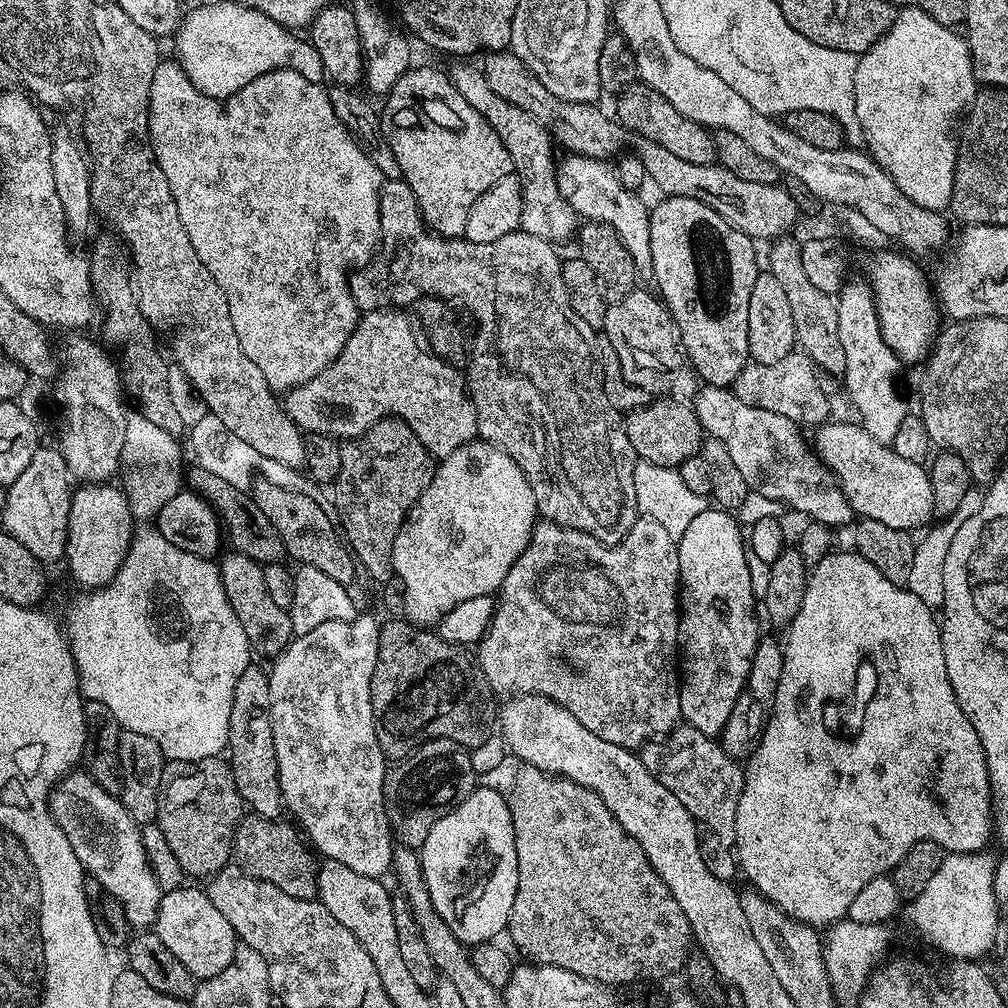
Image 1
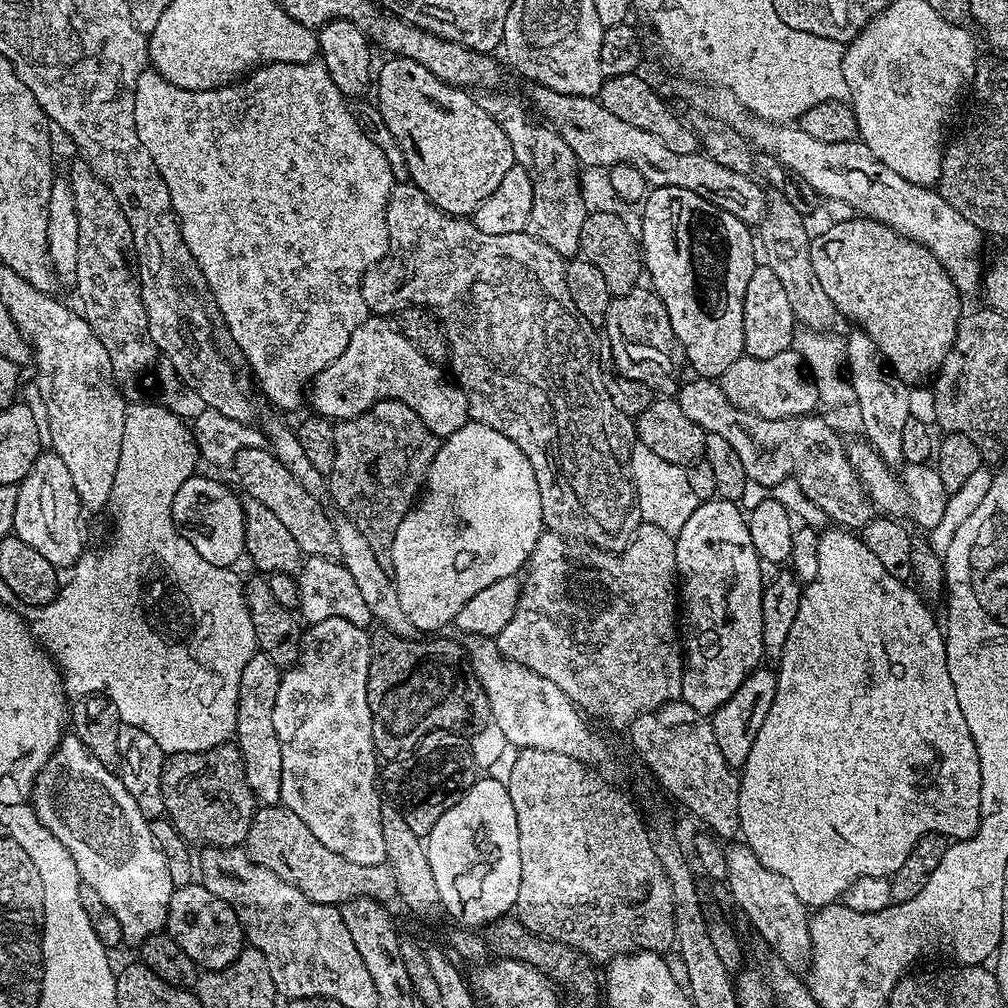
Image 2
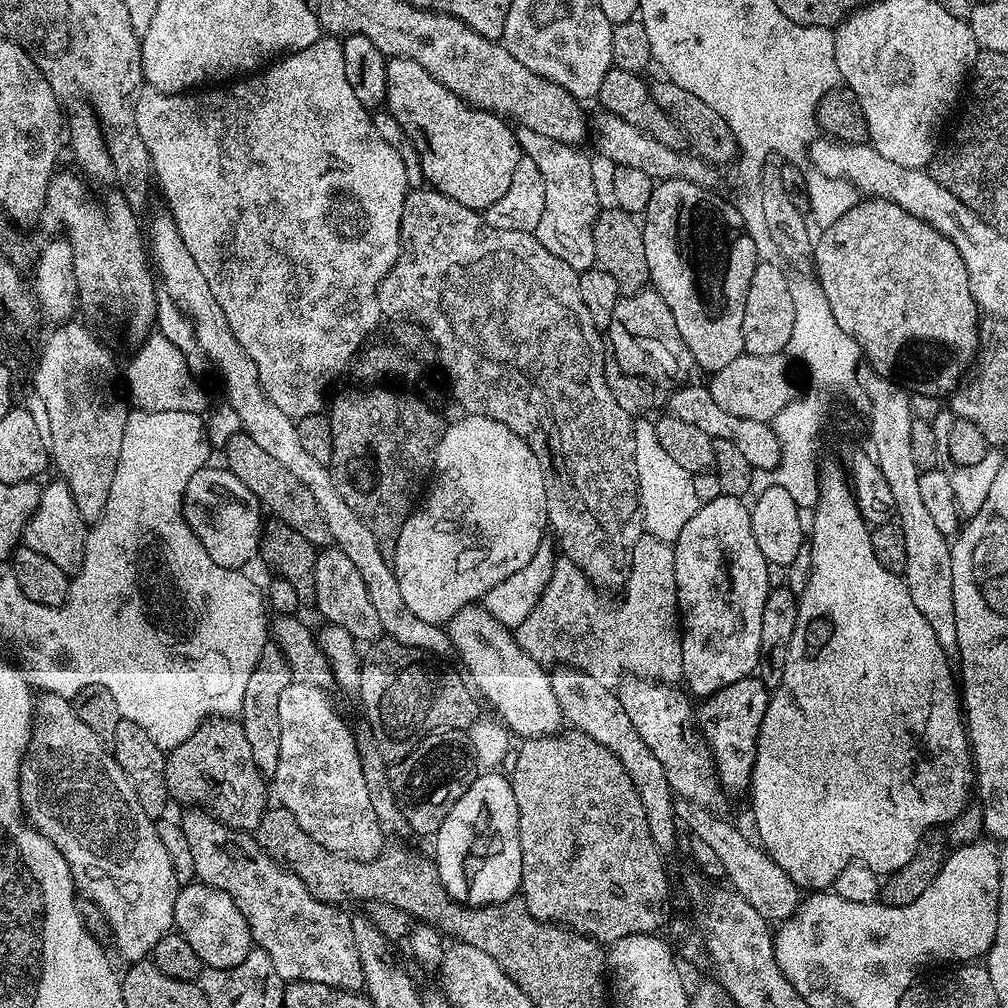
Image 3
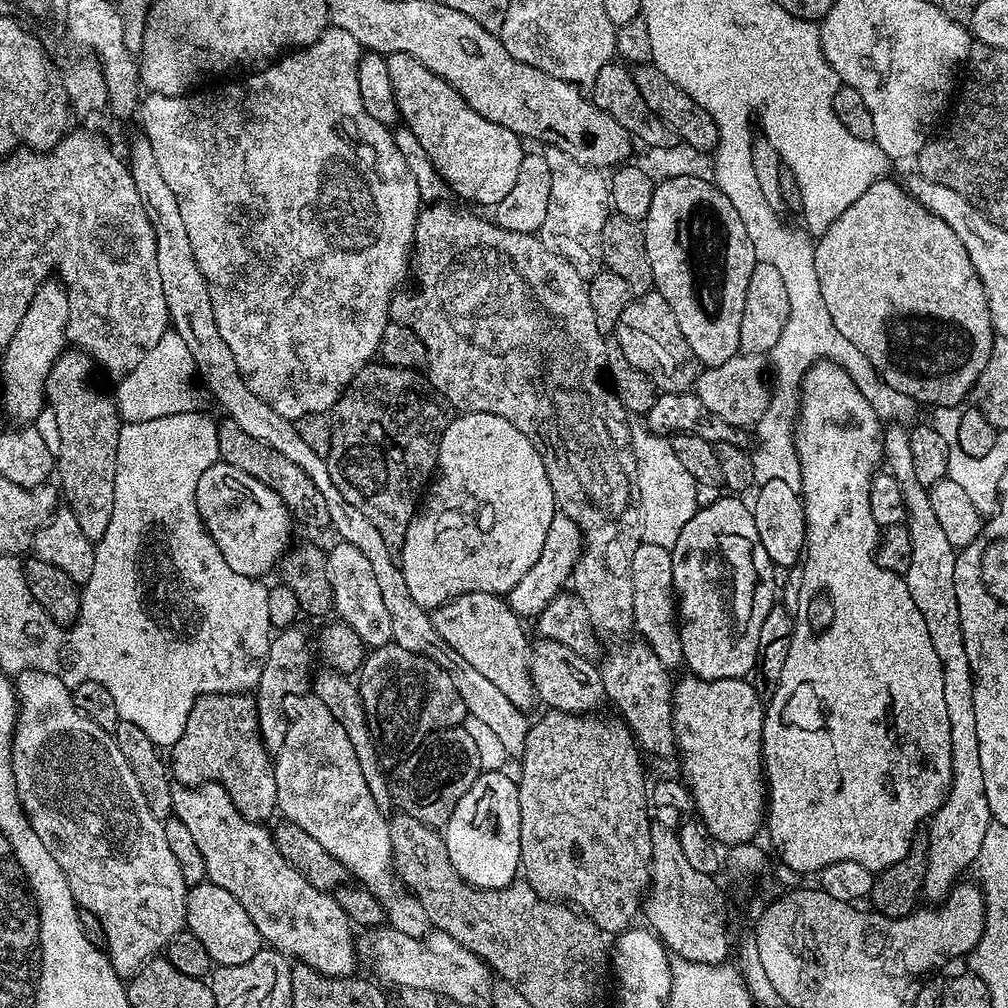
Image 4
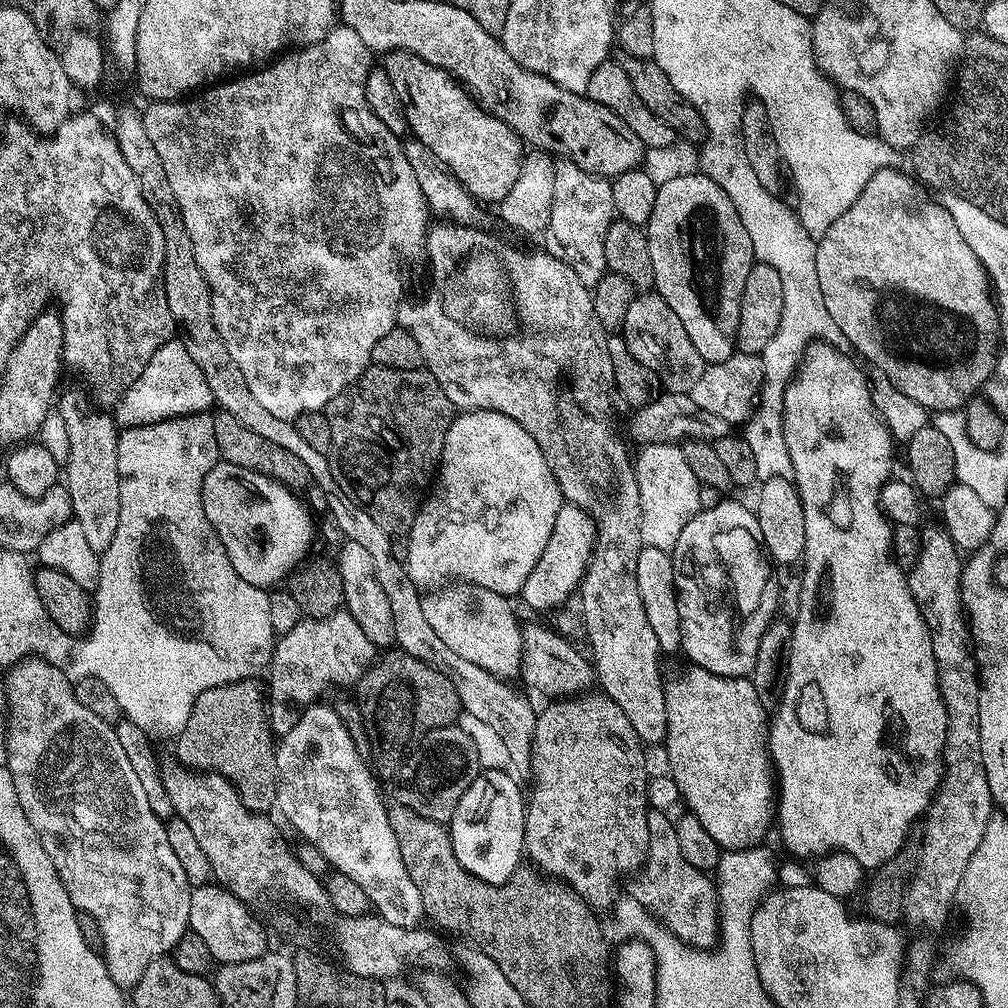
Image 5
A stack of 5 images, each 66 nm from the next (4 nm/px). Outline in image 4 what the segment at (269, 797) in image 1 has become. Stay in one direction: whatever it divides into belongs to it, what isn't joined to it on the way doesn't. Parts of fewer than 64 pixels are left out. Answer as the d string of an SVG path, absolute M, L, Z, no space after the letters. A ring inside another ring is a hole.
M296 626L281 628L273 635L262 666L262 674L254 689L260 738L264 741L264 747L272 754L279 752L280 743L284 741L284 735L288 729L286 716L279 712L280 703L287 696L297 695L296 697L299 697L301 694L307 693L310 688L310 676L308 680L307 668L308 652L304 649L304 636L298 629L299 627Z

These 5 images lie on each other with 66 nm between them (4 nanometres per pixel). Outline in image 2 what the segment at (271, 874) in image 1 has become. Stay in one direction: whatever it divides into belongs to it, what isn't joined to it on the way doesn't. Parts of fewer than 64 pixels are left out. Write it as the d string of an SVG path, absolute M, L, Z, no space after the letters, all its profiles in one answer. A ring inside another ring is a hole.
M283 806L257 807L243 847L255 864L266 866L266 870L274 870L282 882L302 890L302 894L306 894L306 898L315 904L339 906L355 896L384 898L394 888L391 879L380 880L384 872L386 876L384 864L362 866L347 863L329 848L322 846L322 842L318 842L318 838L314 838L308 827L300 822L294 810ZM364 876L373 876L376 880L364 880Z

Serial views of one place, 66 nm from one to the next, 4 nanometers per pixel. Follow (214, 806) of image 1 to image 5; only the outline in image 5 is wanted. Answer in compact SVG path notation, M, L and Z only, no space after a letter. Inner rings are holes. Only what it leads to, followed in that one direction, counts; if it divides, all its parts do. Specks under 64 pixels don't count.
M255 679L239 680L202 690L202 694L194 698L186 726L175 737L176 756L180 759L177 761L190 770L217 772L227 777L248 809L268 814L276 803L278 744L270 723L265 689L256 683Z

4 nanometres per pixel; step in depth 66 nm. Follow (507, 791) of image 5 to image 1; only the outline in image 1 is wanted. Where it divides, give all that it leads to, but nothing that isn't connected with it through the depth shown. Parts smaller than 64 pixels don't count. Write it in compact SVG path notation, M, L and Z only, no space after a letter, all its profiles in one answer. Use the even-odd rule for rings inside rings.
M478 786L457 808L450 810L426 834L426 842L419 848L422 874L430 890L430 902L461 944L473 946L495 941L499 932L508 926L514 894L518 890L518 850L514 850L514 822L510 818L508 801L503 791Z

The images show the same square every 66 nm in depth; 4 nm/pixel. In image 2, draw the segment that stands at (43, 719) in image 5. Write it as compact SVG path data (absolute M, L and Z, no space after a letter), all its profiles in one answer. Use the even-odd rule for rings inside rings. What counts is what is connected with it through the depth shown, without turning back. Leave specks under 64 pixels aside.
M75 734L65 735L64 739L60 741L60 745L52 751L52 756L46 762L46 766L42 766L42 770L36 773L36 781L32 787L31 806L36 812L38 822L42 822L42 826L46 826L46 830L50 830L50 834L54 834L54 838L58 838L58 842L62 842L62 846L66 846L66 850L70 850L70 858L74 858L74 862L78 866L78 874L82 883L90 886L90 890L98 890L102 902L106 902L106 906L110 906L110 914L114 914L114 918L118 918L118 926L122 926L125 941L143 942L146 938L165 931L168 923L170 898L174 891L174 885L170 878L170 866L166 866L166 858L156 844L151 823L142 814L142 810L138 810L138 802L134 802L134 798L130 798L130 790L126 790L126 786L120 781L119 775L109 765L96 758L79 736Z

